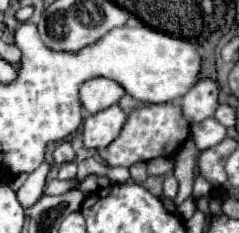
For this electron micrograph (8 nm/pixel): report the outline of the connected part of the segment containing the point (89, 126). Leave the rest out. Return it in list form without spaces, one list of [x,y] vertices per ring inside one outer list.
[[[117,104],[97,114],[91,114],[83,122],[83,146],[87,150],[101,150],[109,146],[119,136],[125,120],[127,116]]]

